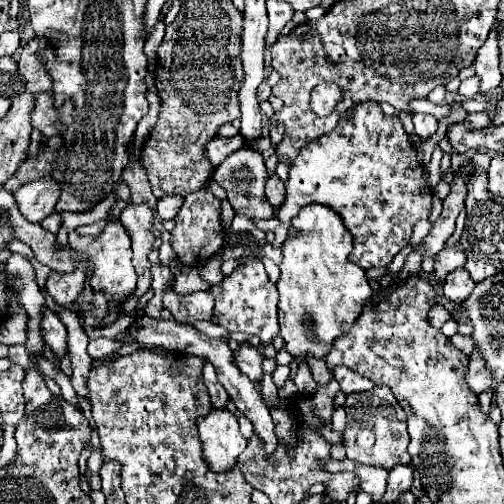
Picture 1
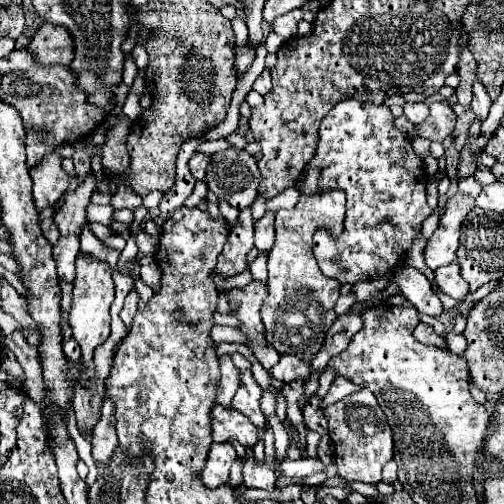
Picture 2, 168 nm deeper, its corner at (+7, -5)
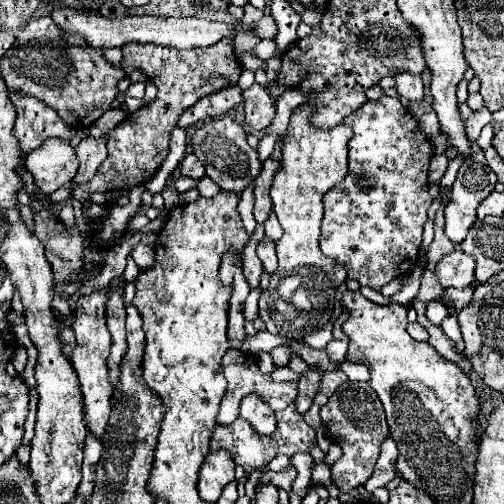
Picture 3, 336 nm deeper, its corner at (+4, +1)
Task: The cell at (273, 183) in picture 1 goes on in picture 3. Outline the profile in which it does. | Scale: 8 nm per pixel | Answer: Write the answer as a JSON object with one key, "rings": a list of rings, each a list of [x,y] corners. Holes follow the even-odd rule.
{"rings":[[[262,238],[260,242],[258,242],[258,258],[262,260],[262,264],[264,264],[264,270],[268,272],[268,274],[272,274],[276,268],[278,268],[278,260],[276,260],[276,250],[274,250],[274,240],[270,240],[270,238]]]}

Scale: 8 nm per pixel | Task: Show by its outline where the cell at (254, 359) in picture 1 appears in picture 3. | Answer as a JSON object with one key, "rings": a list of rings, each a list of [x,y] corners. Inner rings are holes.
{"rings":[[[248,394],[242,398],[240,416],[248,420],[260,434],[272,434],[276,430],[274,410],[264,400],[260,400],[258,394]]]}

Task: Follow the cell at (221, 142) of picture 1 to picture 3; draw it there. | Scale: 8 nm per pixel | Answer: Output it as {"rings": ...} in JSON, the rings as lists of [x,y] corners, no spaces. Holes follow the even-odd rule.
{"rings":[[[188,154],[188,156],[180,162],[180,174],[182,174],[182,176],[188,176],[188,178],[200,180],[200,178],[206,174],[206,170],[204,170],[204,164],[202,164],[196,156]]]}

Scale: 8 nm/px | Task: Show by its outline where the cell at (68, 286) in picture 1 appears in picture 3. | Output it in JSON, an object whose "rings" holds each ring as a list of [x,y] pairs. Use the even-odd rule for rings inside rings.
{"rings":[[[88,136],[86,140],[82,140],[76,148],[78,160],[80,160],[80,168],[78,174],[74,176],[74,180],[70,182],[70,188],[74,186],[82,186],[86,182],[90,182],[98,170],[98,166],[104,162],[106,158],[106,138],[92,138]]]}

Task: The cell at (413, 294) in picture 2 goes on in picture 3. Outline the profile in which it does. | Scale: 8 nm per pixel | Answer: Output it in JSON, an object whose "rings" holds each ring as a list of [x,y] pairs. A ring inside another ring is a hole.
{"rings":[[[432,300],[432,302],[428,302],[428,310],[426,310],[426,314],[428,314],[428,318],[430,318],[432,324],[440,326],[442,320],[444,320],[446,316],[450,316],[450,310],[448,310],[448,306],[446,306],[444,302]]]}

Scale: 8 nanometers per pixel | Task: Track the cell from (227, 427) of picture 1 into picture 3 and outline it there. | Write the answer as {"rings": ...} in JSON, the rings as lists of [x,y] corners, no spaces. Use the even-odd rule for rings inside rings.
{"rings":[[[222,448],[218,452],[210,452],[200,470],[200,498],[204,498],[206,502],[216,502],[222,494],[222,488],[234,480],[234,468],[236,464],[232,462],[232,454],[228,450],[224,452]]]}

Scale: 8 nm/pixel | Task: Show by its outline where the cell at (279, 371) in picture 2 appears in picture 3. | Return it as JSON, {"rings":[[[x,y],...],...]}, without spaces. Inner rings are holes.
{"rings":[[[276,346],[272,352],[270,352],[272,360],[276,366],[288,366],[290,364],[290,358],[292,358],[292,350],[288,346]]]}

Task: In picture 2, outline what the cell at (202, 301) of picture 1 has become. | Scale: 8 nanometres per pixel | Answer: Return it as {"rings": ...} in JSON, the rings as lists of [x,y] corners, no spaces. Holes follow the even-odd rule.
{"rings":[[[149,264],[149,266],[141,266],[141,280],[149,286],[153,286],[157,290],[159,282],[161,282],[161,272],[157,268],[157,264]]]}

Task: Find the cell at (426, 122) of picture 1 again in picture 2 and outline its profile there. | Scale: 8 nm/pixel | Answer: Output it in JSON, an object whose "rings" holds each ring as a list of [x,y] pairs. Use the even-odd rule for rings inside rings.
{"rings":[[[405,102],[403,110],[411,124],[421,124],[429,116],[429,108],[425,102]]]}

